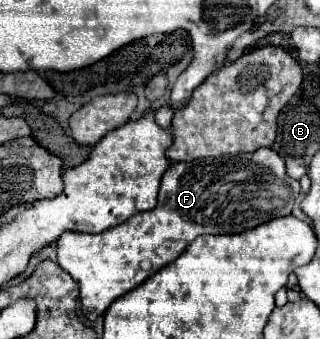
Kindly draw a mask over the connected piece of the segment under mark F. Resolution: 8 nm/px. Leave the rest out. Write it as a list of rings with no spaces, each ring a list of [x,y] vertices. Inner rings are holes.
[[[259,148],[257,152],[241,152],[233,156],[219,156],[213,158],[211,164],[207,164],[207,160],[191,164],[175,162],[163,174],[159,202],[153,210],[135,214],[127,222],[109,228],[101,234],[63,232],[57,240],[57,262],[79,284],[83,314],[89,320],[95,320],[111,306],[113,300],[131,292],[159,268],[173,262],[195,238],[205,234],[237,234],[257,228],[259,224],[269,222],[273,218],[289,216],[299,192],[299,182],[285,174],[285,160],[271,148]]]

